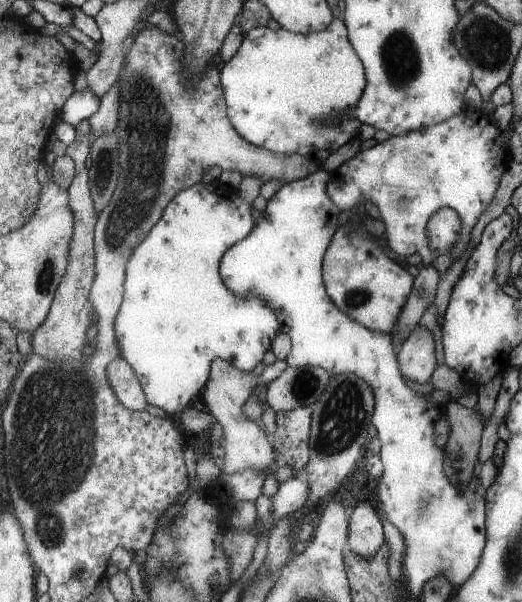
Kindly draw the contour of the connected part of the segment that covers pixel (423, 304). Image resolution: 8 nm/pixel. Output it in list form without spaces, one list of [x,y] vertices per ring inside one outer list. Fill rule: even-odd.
[[[419,265],[419,273],[416,275],[415,287],[411,289],[406,304],[403,305],[394,328],[391,329],[391,346],[397,353],[400,344],[409,331],[418,324],[422,313],[434,307],[436,286],[439,280],[439,273],[432,266]]]

